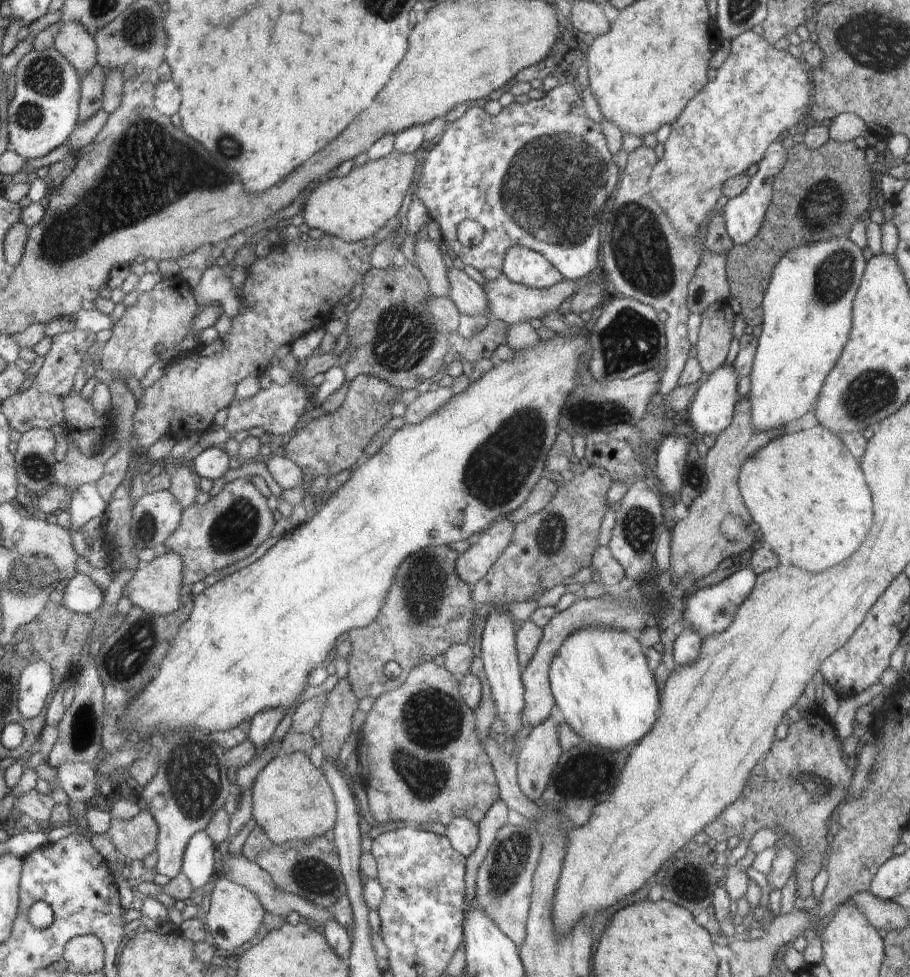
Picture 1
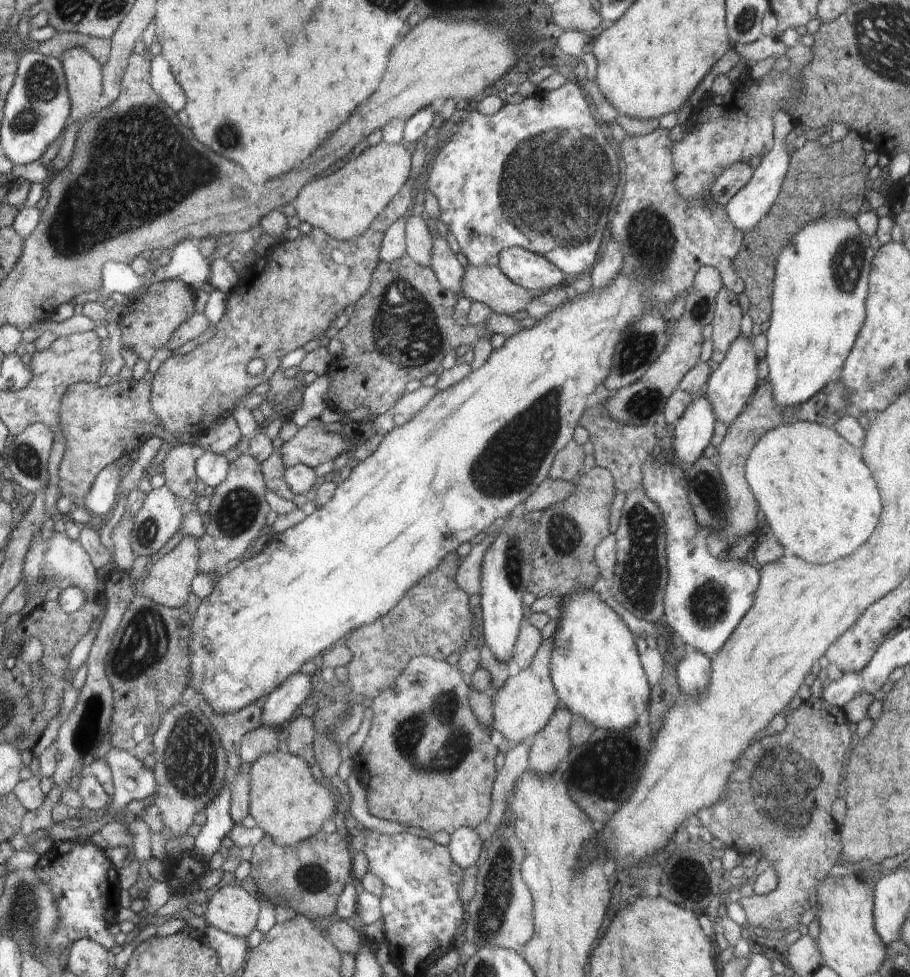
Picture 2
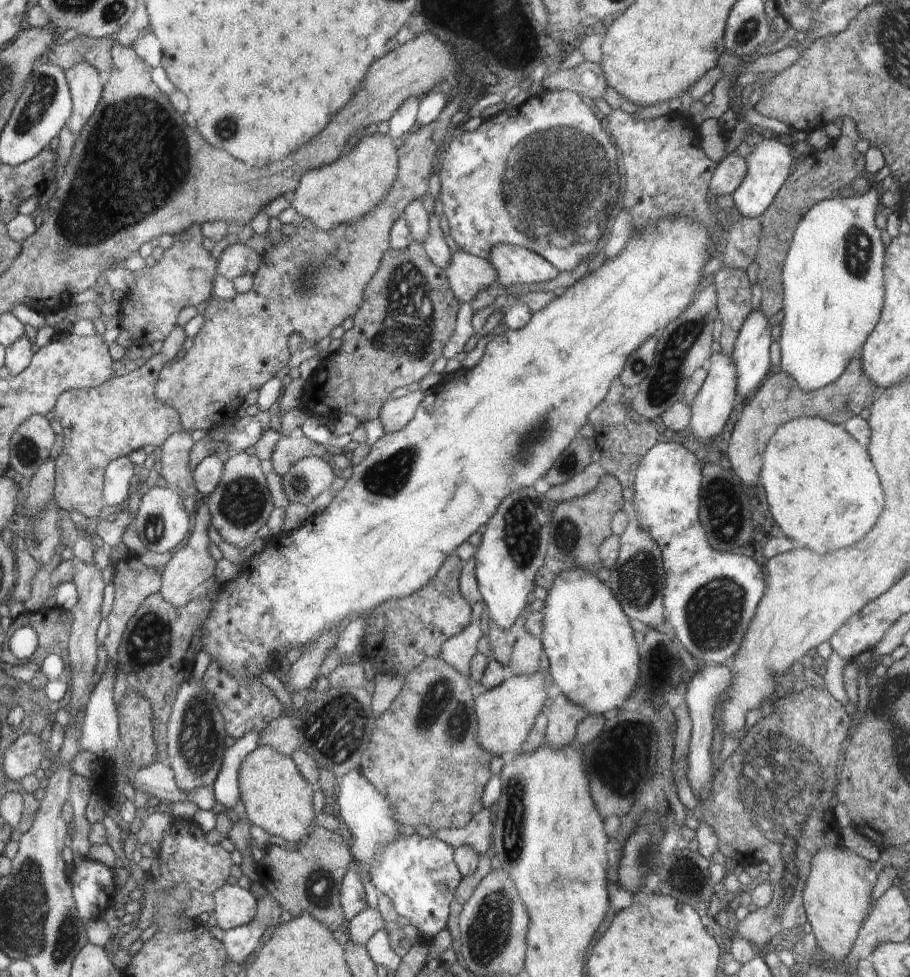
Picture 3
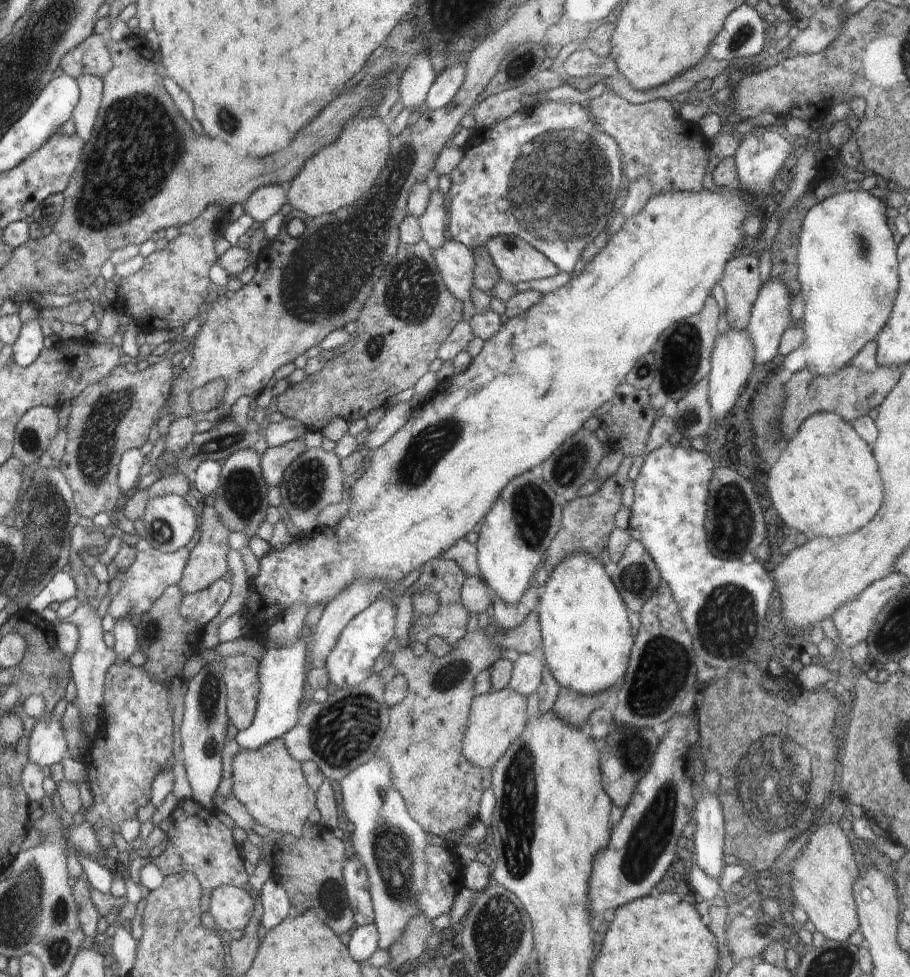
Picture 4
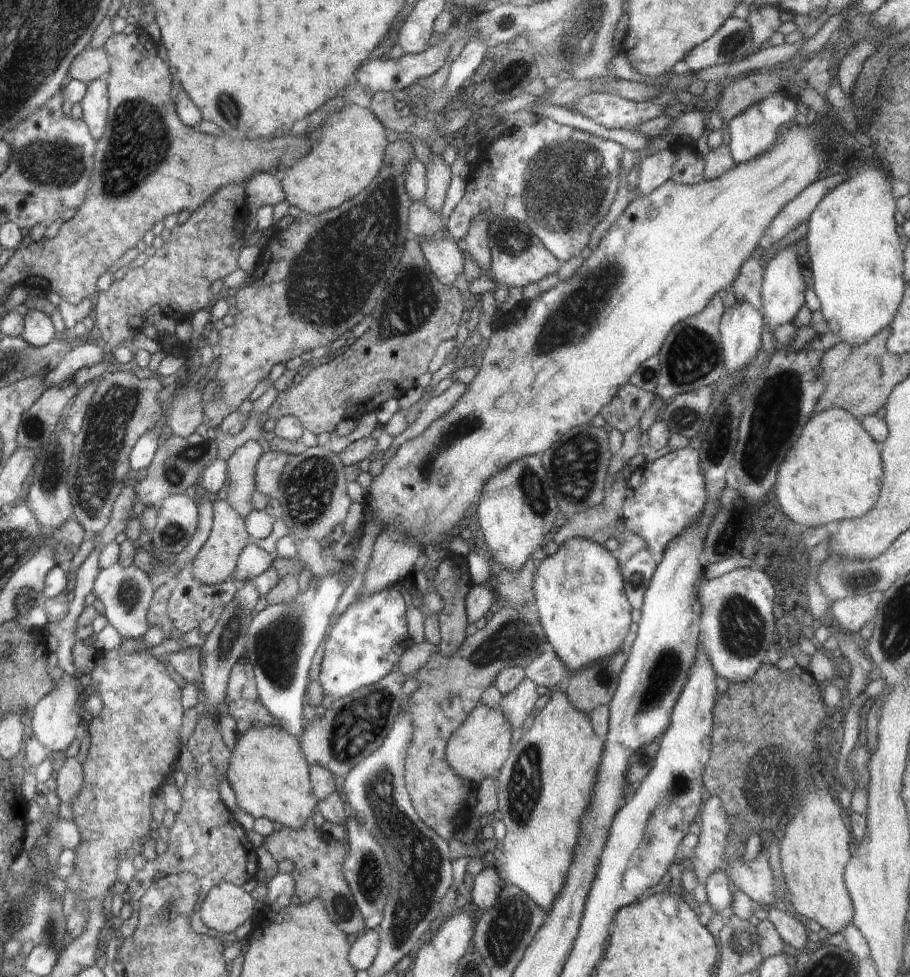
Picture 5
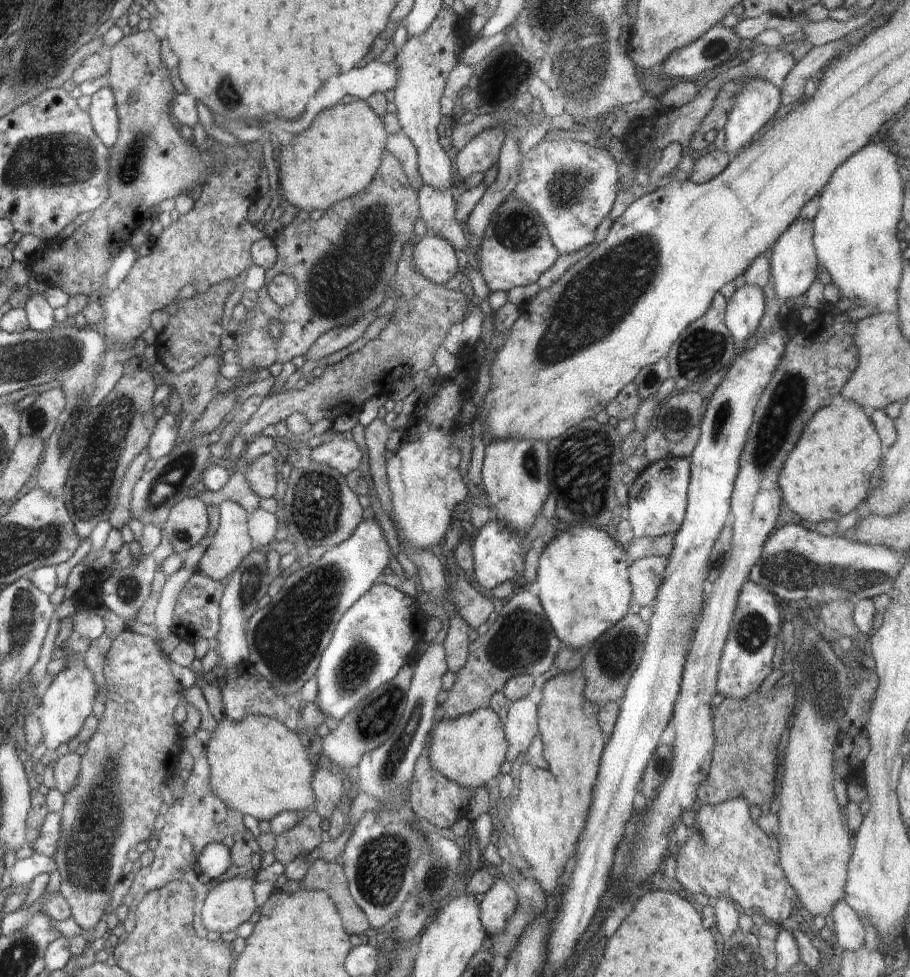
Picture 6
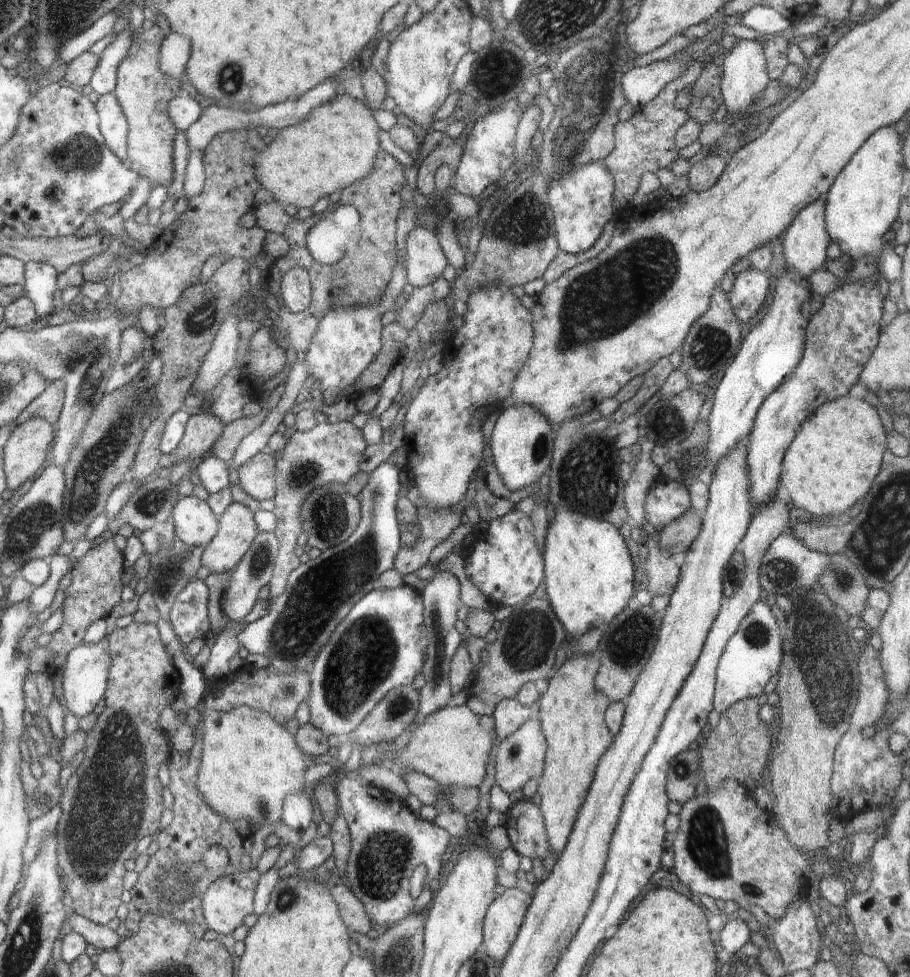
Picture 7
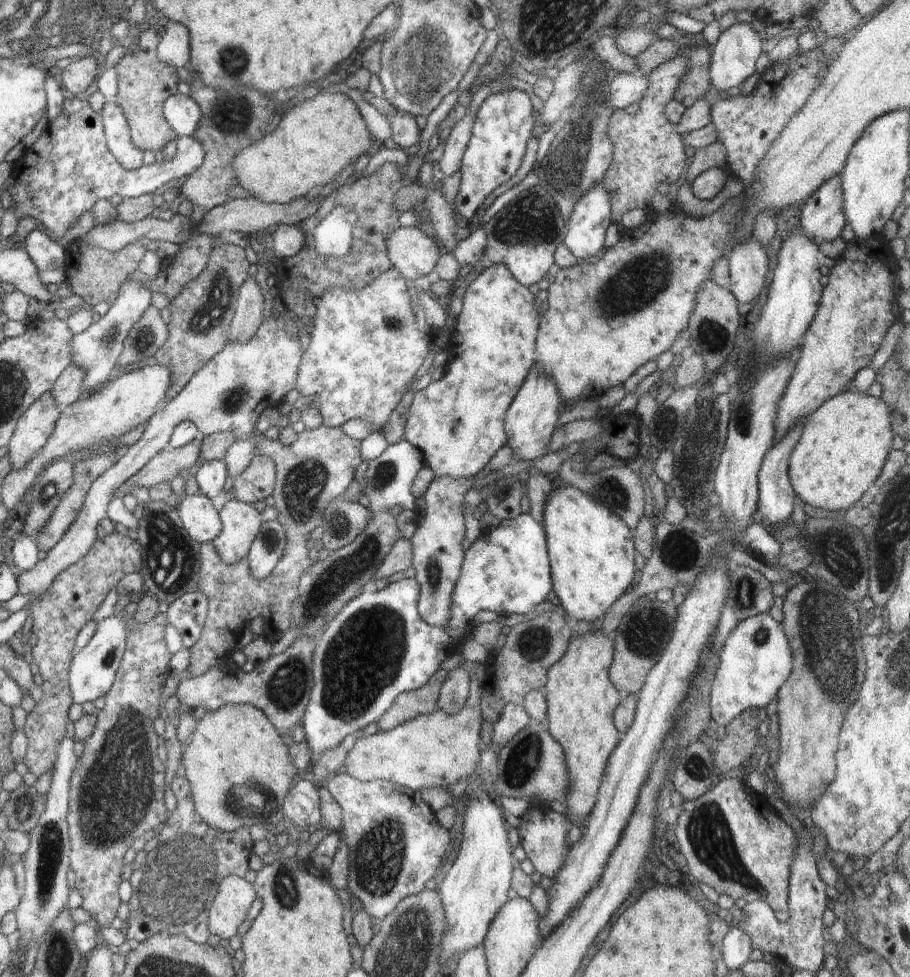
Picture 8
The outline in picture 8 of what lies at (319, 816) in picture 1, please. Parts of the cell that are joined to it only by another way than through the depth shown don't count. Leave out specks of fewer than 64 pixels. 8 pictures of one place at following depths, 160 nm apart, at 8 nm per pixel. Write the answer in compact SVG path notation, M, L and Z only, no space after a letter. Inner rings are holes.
M230 703L216 711L208 711L198 720L195 732L183 751L181 771L190 782L194 803L204 821L221 831L230 832L236 830L238 820L244 820L244 824L254 822L252 818L238 818L236 812L228 808L230 788L240 782L264 788L266 818L284 807L294 770L290 766L288 748L278 733L274 722L252 705Z

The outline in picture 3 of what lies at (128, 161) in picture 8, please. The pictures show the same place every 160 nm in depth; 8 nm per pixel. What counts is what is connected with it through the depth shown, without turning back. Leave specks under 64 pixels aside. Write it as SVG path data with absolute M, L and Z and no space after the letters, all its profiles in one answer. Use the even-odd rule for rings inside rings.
M88 63L75 64L71 69L66 70L71 99L74 101L74 110L66 124L76 136L84 128L100 102L103 85L98 79L98 73Z

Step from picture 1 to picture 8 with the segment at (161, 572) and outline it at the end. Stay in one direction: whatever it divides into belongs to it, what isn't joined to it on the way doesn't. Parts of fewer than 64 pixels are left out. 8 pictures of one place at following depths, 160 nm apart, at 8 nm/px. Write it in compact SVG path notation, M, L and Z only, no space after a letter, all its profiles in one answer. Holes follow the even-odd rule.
M235 498L225 502L220 516L223 532L213 540L215 549L228 564L238 563L250 554L252 543L262 530L262 518L254 505Z

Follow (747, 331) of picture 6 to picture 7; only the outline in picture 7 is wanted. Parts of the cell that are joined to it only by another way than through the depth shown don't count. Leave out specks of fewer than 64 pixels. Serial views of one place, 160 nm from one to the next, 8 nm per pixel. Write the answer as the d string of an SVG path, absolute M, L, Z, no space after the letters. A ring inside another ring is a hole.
M752 266L736 275L728 295L733 311L741 324L760 310L768 294L769 276L770 273L762 272Z

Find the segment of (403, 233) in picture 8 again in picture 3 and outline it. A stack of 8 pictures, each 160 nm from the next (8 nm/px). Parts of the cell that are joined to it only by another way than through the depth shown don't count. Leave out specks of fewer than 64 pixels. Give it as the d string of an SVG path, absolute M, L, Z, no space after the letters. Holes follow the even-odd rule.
M458 249L443 268L450 290L460 303L470 303L478 291L498 284L497 272L488 259Z

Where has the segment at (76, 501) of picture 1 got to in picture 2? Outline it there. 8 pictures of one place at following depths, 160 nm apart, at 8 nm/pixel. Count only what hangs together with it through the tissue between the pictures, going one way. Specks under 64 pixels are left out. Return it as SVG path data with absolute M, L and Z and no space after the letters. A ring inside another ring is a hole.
M113 463L103 469L100 476L92 484L91 491L84 498L82 507L92 515L102 516L109 514L116 506L119 496L120 468Z

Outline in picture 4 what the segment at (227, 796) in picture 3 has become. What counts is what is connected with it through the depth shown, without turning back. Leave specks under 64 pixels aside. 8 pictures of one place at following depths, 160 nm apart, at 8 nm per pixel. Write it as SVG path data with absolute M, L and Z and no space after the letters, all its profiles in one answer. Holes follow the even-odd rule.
M270 624L270 628L264 632L267 636L264 638L264 654L262 654L262 659L259 660L258 680L260 692L258 706L255 708L254 722L247 729L238 731L235 737L240 749L255 749L270 743L271 740L280 739L282 735L286 735L299 722L298 710L300 710L304 680L306 680L304 672L308 670L306 668L306 656L308 656L306 638L313 631L310 630L308 625L304 624L297 635L297 639L294 639L292 644L277 645L271 631L272 626Z

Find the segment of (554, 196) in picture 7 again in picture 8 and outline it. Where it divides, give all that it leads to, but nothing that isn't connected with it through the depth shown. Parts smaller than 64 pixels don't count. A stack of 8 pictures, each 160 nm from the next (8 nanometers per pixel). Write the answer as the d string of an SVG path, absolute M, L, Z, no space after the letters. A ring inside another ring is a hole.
M603 182L577 201L566 223L563 243L577 259L596 259L605 250L604 237L611 223L611 196Z

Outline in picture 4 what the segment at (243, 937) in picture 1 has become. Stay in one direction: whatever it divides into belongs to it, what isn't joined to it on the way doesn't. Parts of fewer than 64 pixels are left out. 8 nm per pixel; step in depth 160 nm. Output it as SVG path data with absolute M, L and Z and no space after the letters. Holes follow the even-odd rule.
M224 885L211 895L210 914L222 930L243 930L254 912L254 900L246 890Z

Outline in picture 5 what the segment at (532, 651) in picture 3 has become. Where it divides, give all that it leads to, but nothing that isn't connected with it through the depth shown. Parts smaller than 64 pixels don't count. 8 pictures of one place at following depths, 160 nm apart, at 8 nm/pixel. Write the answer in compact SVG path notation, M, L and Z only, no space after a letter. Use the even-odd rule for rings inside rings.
M526 678L512 692L502 697L499 709L504 713L512 731L524 726L540 695L538 685Z

